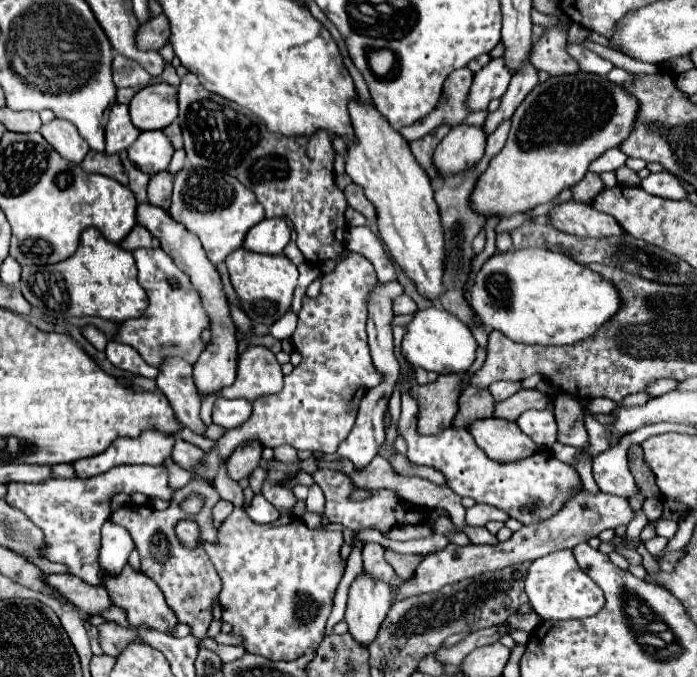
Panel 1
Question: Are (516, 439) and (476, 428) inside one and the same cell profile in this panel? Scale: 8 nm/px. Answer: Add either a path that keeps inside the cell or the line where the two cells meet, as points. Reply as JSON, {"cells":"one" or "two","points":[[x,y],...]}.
{"cells":"one","points":[[496,432]]}

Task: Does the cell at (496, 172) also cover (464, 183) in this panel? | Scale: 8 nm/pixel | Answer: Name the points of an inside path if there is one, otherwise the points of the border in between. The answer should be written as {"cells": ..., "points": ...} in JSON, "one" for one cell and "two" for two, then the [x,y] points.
{"cells":"two","points":[[488,217],[473,209],[471,195],[475,190],[478,178],[486,171],[492,158],[506,144],[511,130],[511,121]]}

